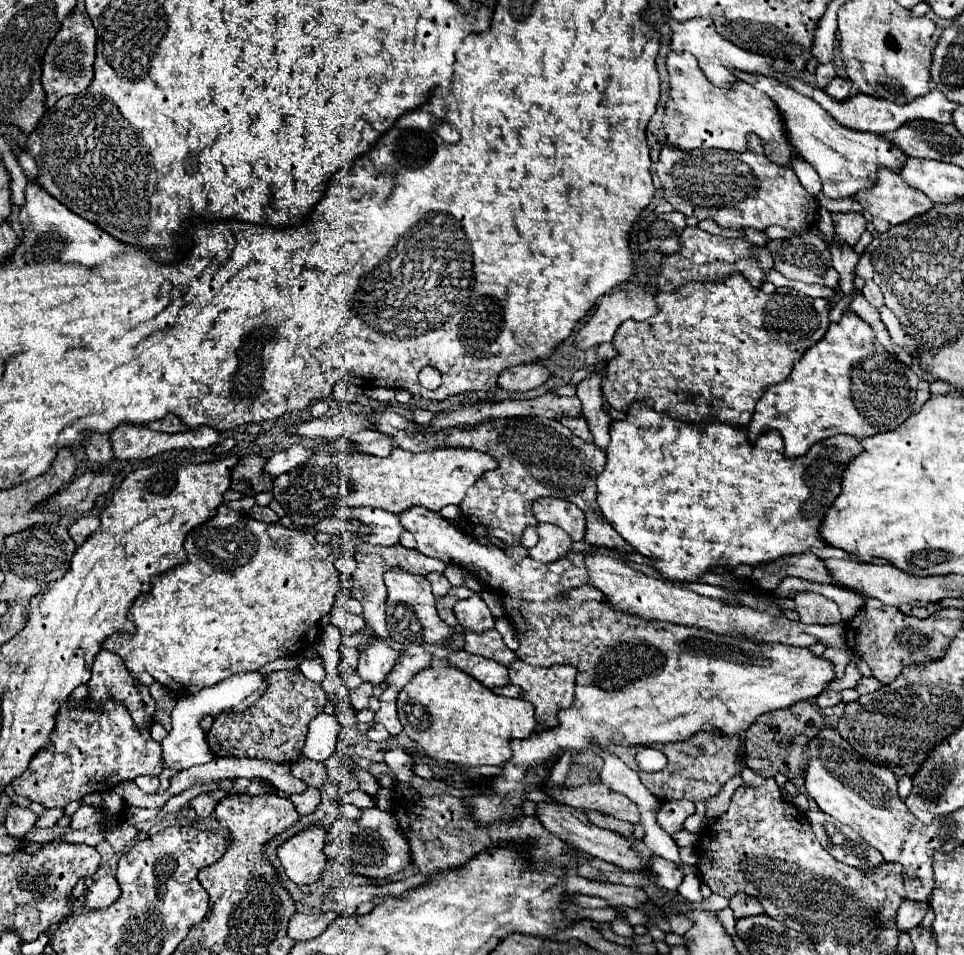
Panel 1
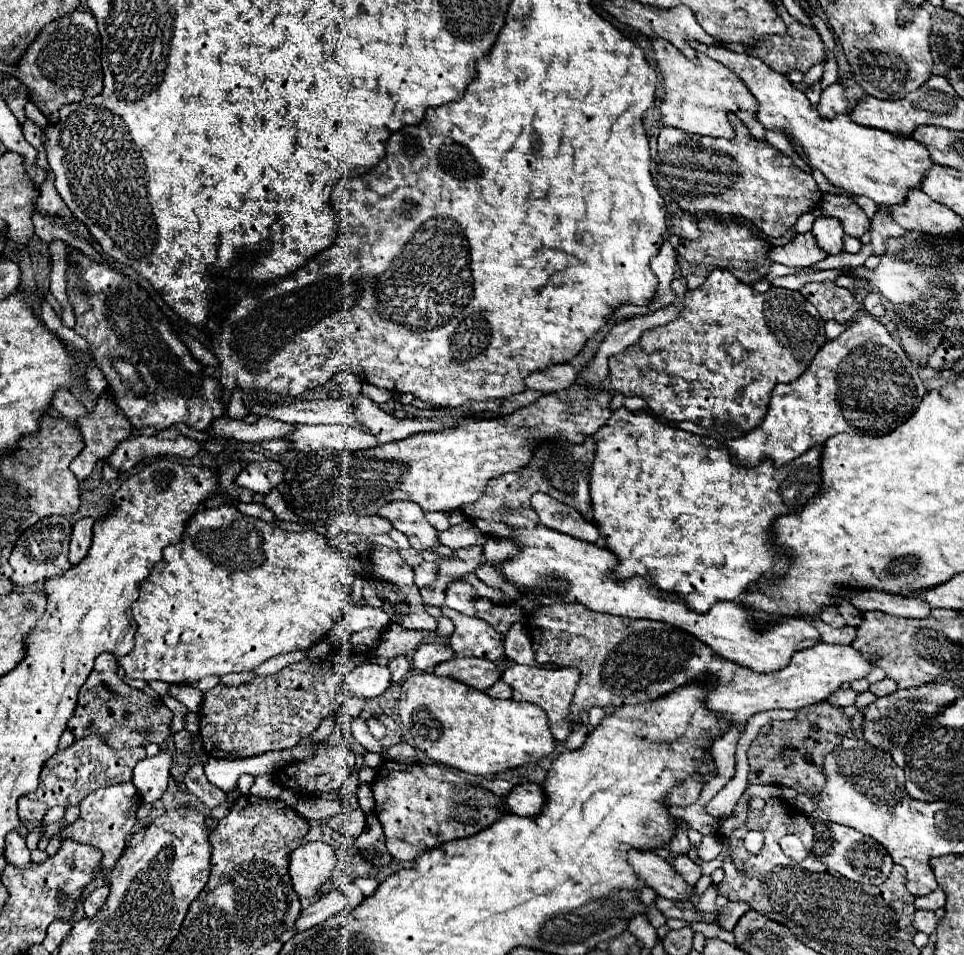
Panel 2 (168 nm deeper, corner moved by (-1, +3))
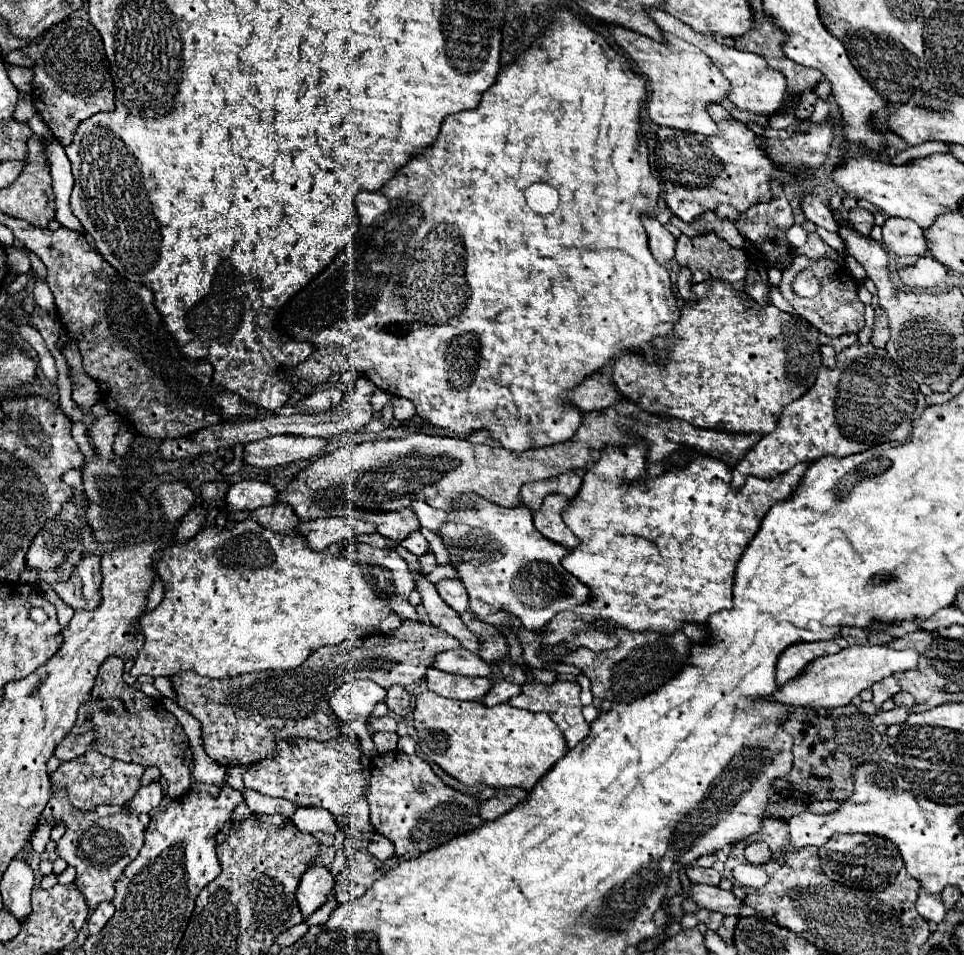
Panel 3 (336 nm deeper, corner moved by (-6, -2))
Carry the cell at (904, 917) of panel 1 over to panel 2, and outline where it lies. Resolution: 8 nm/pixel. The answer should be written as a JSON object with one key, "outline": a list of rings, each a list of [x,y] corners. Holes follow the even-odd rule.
{"outline":[[[941,888],[933,890],[927,896],[915,898],[915,908],[917,910],[937,910],[937,908],[943,908],[943,906],[945,906],[945,892],[941,892]]]}

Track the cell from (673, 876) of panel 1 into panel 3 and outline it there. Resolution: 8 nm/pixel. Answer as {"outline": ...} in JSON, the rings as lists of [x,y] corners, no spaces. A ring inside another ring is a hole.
{"outline":[[[690,867],[690,869],[686,869],[686,875],[692,883],[702,883],[702,885],[720,885],[720,881],[722,881],[722,877],[716,869]]]}

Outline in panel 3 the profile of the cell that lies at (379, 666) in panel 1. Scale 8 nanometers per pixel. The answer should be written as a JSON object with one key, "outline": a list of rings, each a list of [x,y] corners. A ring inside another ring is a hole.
{"outline":[[[356,679],[342,683],[330,697],[330,709],[334,715],[348,725],[358,737],[368,735],[366,721],[374,711],[376,703],[386,699],[386,689],[368,679]]]}

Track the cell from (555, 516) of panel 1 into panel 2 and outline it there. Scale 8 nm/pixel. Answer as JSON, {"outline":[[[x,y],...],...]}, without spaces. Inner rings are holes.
{"outline":[[[533,494],[531,498],[531,508],[537,512],[541,524],[569,534],[573,538],[585,540],[585,542],[597,542],[599,540],[599,532],[597,526],[593,526],[591,522],[587,522],[575,508],[553,500],[549,494]]]}

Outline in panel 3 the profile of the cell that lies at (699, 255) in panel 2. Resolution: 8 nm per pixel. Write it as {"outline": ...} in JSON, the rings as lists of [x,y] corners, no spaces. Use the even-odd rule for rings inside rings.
{"outline":[[[706,233],[706,235],[700,235],[700,237],[680,235],[676,239],[674,259],[678,261],[680,267],[688,267],[692,271],[694,283],[700,283],[700,281],[706,281],[706,279],[724,279],[724,281],[730,281],[734,285],[734,289],[738,289],[738,291],[744,289],[744,279],[746,279],[746,271],[748,271],[746,253],[742,249],[730,247],[724,239],[716,237],[714,233]]]}

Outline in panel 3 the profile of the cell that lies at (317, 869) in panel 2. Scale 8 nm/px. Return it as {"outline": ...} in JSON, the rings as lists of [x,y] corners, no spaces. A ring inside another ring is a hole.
{"outline":[[[318,865],[310,867],[302,875],[300,885],[296,889],[296,901],[298,901],[300,913],[308,917],[316,909],[320,909],[328,901],[328,895],[332,893],[332,889],[334,889],[334,877],[330,875],[330,871]]]}

